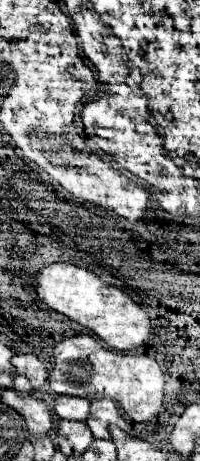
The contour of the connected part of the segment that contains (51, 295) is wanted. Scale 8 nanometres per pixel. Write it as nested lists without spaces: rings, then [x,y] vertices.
[[[53,263],[37,273],[35,289],[39,299],[49,309],[55,309],[95,331],[115,351],[131,351],[143,347],[155,333],[153,323],[141,305],[127,297],[127,293],[123,293],[119,287],[103,283],[101,277],[83,267],[71,263]]]

